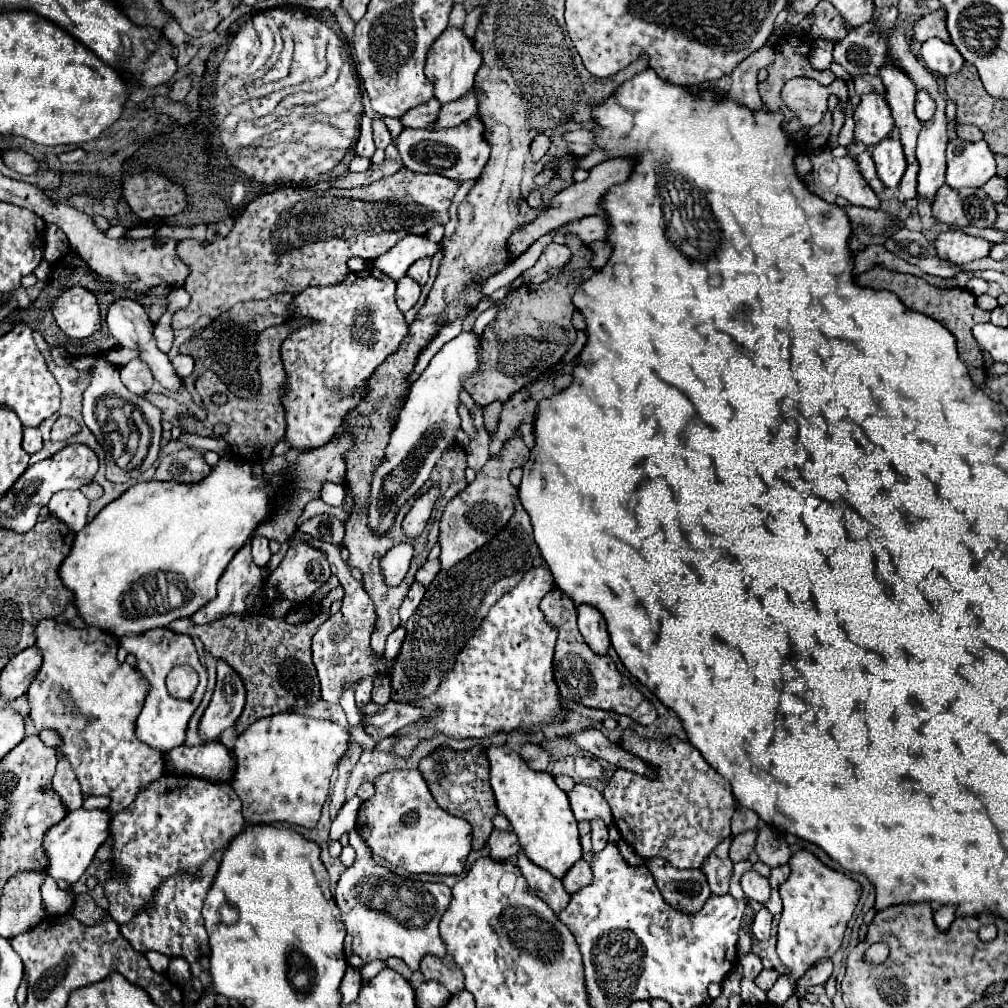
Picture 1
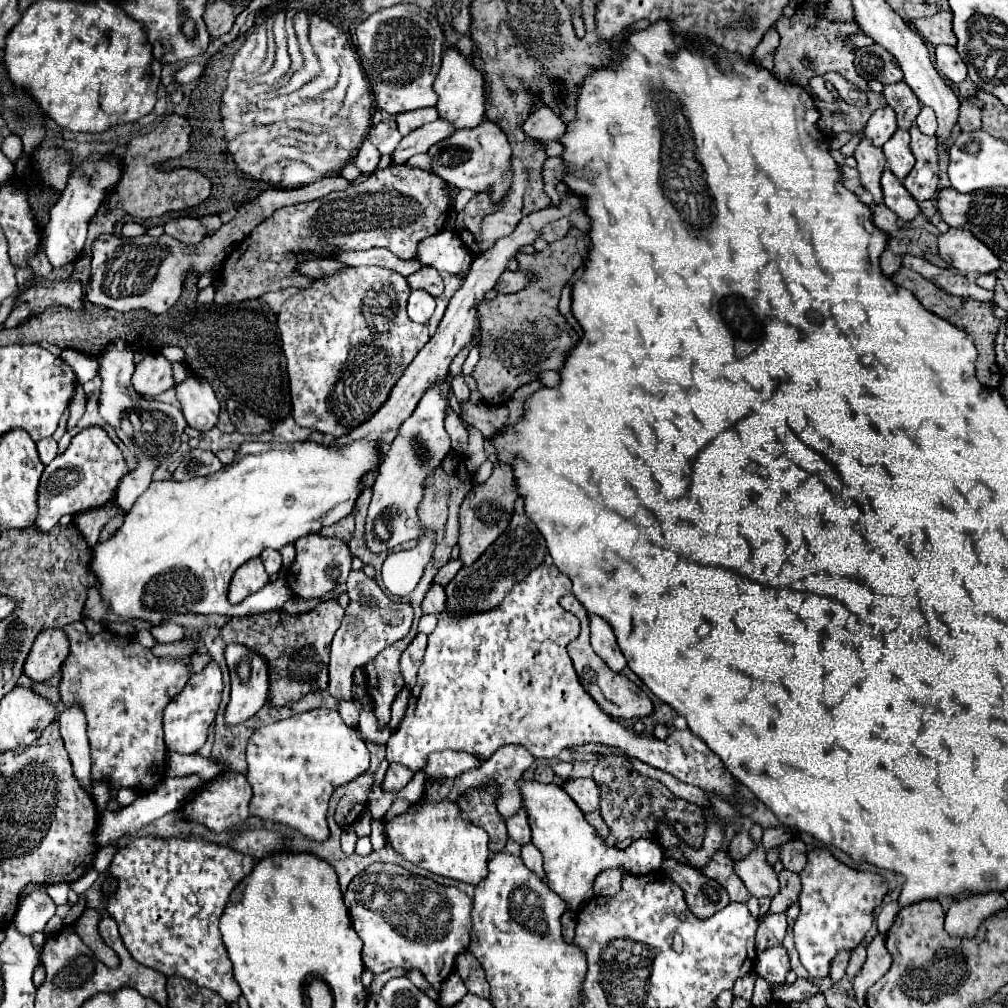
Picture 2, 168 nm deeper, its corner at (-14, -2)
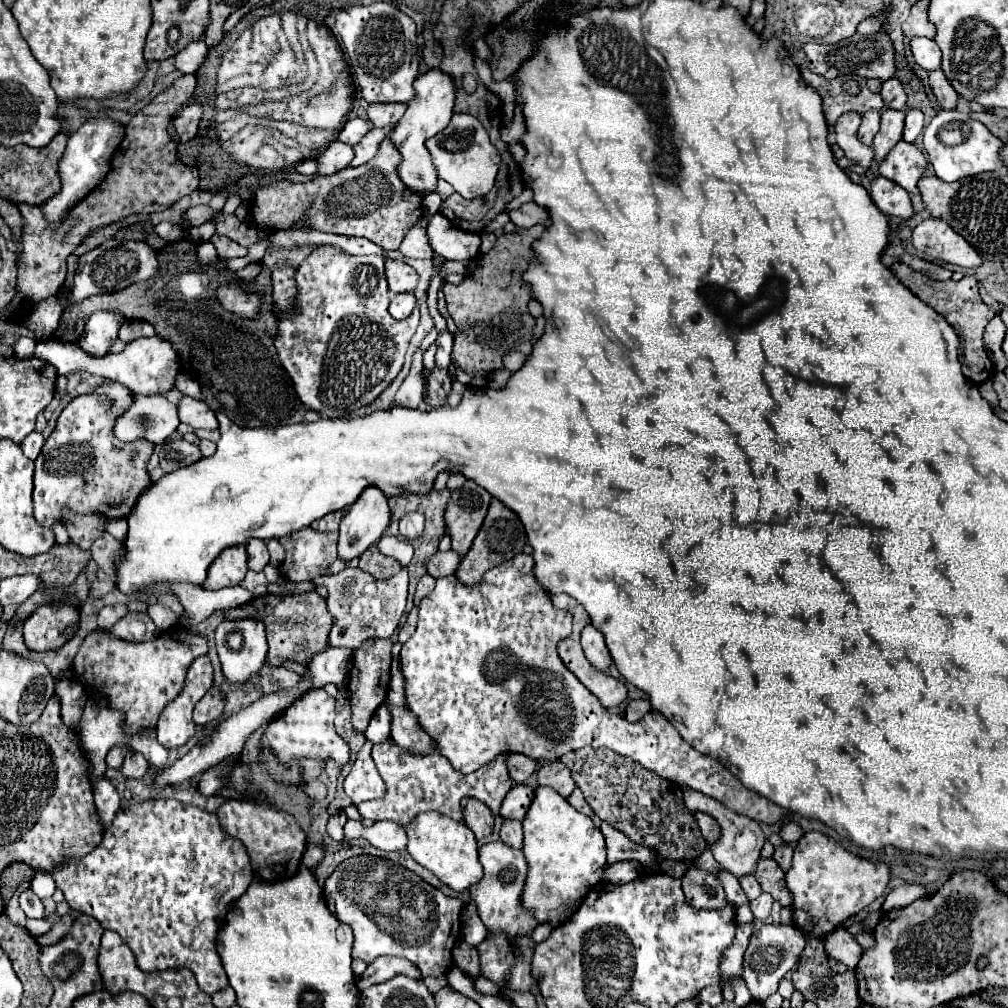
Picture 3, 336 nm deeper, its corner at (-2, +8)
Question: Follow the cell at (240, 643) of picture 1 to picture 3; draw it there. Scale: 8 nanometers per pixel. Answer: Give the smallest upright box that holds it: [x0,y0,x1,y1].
[224,592,332,668]

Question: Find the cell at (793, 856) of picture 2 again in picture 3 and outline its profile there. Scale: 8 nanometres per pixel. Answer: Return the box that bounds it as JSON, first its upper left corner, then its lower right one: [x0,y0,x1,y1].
[772,844,792,872]

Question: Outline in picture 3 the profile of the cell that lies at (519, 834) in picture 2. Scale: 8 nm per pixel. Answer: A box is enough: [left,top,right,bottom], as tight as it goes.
[500,784,536,820]

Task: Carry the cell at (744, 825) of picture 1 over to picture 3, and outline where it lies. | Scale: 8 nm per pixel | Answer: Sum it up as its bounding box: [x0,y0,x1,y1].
[684,788,766,876]

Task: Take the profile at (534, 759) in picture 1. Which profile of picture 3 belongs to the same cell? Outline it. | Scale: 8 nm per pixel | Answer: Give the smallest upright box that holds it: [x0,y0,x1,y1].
[506,754,538,782]

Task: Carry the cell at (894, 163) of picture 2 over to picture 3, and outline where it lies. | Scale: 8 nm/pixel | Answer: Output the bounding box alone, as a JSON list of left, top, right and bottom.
[872,108,904,170]

